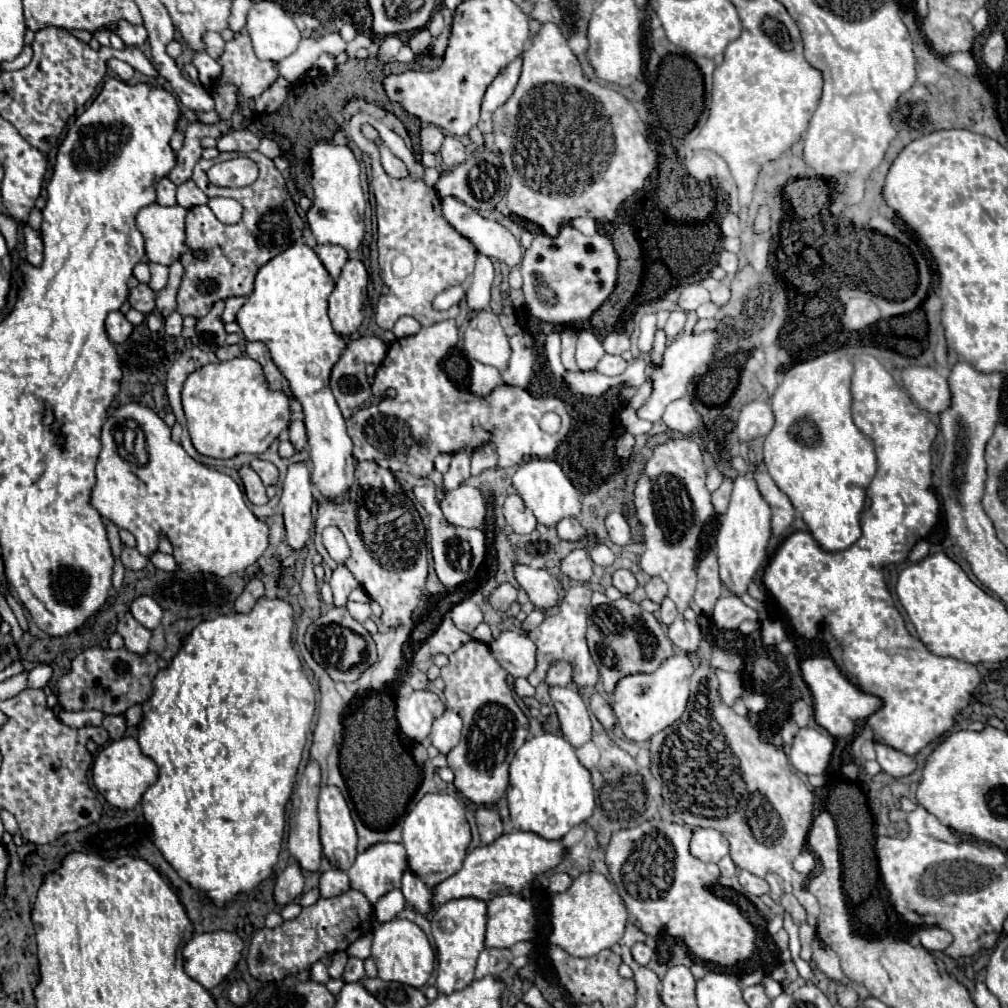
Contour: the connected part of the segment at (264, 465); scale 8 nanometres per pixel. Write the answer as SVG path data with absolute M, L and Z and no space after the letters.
M252 459L250 461L252 469L260 475L262 483L268 487L268 485L276 485L278 481L278 469L270 463L270 461L264 461L264 459Z

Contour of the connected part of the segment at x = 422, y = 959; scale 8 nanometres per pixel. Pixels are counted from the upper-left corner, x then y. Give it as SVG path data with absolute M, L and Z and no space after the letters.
M392 919L388 923L382 923L374 931L372 941L372 957L378 967L378 977L384 981L398 981L412 987L422 987L432 969L434 969L434 949L430 947L430 941L426 933L408 919Z

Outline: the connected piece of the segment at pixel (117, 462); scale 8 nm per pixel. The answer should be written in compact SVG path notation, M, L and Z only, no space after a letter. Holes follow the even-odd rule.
M140 403L110 407L100 441L102 451L96 461L96 485L90 505L116 527L130 531L142 555L150 557L158 549L158 533L164 531L182 571L204 571L226 577L244 571L266 551L270 529L248 509L238 483L230 475L194 461L180 443L170 439L170 427L150 407ZM126 419L134 419L144 431L148 451L146 465L130 463L118 455L114 429Z

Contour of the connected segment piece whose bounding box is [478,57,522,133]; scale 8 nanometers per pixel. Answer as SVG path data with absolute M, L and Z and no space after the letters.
M516 57L506 69L498 73L498 77L490 83L486 89L486 95L482 99L482 115L478 121L478 129L482 133L492 133L492 113L508 101L508 97L514 93L514 87L518 83L522 69L522 57Z

